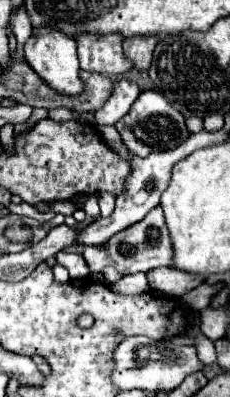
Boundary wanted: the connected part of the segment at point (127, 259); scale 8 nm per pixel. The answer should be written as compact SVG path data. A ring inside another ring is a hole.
M159 205L151 209L139 223L133 223L131 227L115 233L105 245L83 247L83 259L87 261L91 271L103 271L105 267L115 267L119 273L139 273L139 271L145 273L149 269L169 265L169 257L171 257L169 231L165 227L163 211Z

